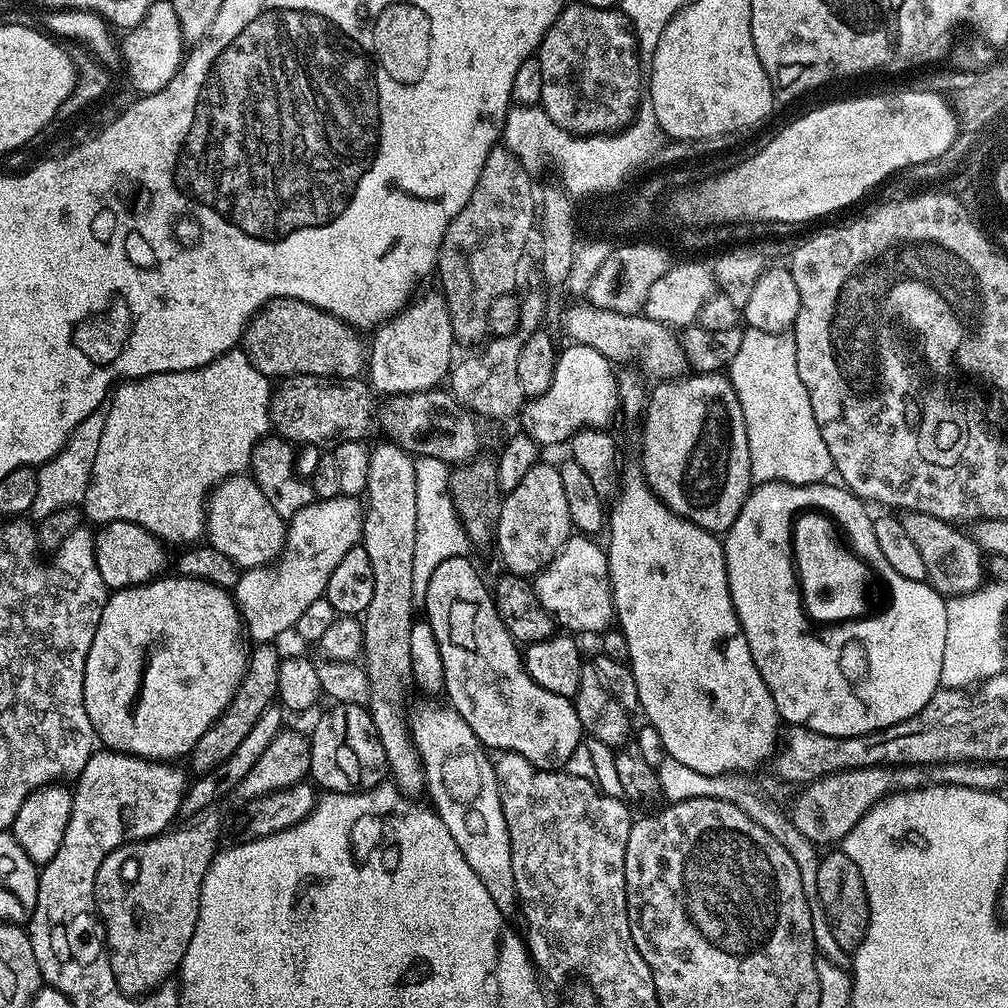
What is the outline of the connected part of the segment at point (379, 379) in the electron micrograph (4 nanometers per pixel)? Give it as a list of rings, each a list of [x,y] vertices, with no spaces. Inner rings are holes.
[[[439,291],[415,299],[403,312],[385,320],[375,329],[366,360],[366,376],[377,393],[398,396],[405,392],[427,392],[453,367],[454,337],[450,314]],[[369,376],[369,377],[368,377]],[[384,392],[384,393],[383,393]]]

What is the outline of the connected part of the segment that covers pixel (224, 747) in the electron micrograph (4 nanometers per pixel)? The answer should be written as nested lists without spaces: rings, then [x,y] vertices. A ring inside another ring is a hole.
[[[260,642],[255,647],[256,649],[254,647],[251,649],[248,658],[248,672],[244,676],[244,681],[238,686],[234,698],[229,702],[228,708],[192,747],[190,761],[192,760],[193,773],[203,774],[214,770],[214,766],[226,762],[226,758],[230,758],[230,754],[234,754],[234,750],[238,750],[238,745],[245,740],[246,734],[250,734],[254,722],[258,722],[258,718],[262,718],[262,710],[273,707],[274,701],[277,699],[276,691],[278,690],[282,652],[279,652],[276,649],[277,645],[272,642]]]

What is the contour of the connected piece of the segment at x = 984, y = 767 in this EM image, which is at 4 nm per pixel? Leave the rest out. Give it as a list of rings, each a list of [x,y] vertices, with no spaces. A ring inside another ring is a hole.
[[[1000,762],[974,764],[879,764],[869,768],[855,768],[845,772],[831,772],[821,780],[799,789],[800,797],[790,808],[790,817],[798,828],[817,846],[843,841],[845,834],[884,796],[893,792],[909,792],[914,788],[926,788],[929,784],[953,784],[970,790],[1000,792],[1006,780],[1005,765]]]

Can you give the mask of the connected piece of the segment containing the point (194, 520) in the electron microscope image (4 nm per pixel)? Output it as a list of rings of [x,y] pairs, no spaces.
[[[239,347],[231,348],[230,351],[222,354],[214,362],[196,370],[152,372],[149,376],[125,379],[111,393],[110,403],[107,405],[106,426],[102,430],[102,438],[98,441],[98,454],[94,458],[94,470],[90,478],[90,486],[82,501],[83,515],[87,519],[89,516],[96,523],[96,526],[113,524],[114,522],[134,522],[138,526],[142,526],[147,532],[159,536],[161,541],[168,546],[171,544],[188,546],[199,541],[206,532],[206,499],[221,480],[225,480],[228,476],[241,475],[251,465],[254,446],[259,442],[260,437],[269,435],[271,406],[272,388],[269,377],[262,375]]]

